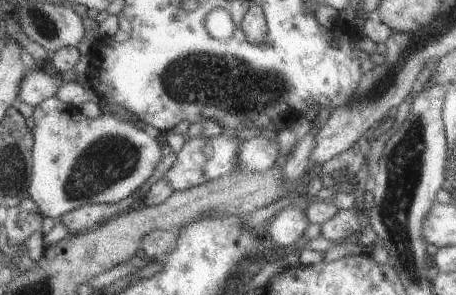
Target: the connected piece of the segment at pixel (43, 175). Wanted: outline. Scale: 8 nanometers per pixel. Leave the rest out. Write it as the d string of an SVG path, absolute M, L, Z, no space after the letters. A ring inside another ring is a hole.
M46 97L36 103L32 111L32 139L34 147L30 153L30 171L26 183L26 195L32 203L36 203L42 217L52 221L60 221L62 215L80 209L84 205L110 205L128 199L158 167L162 153L158 139L152 139L138 127L128 123L120 123L118 119L100 113L96 119L86 119L78 109L58 101L56 97Z

